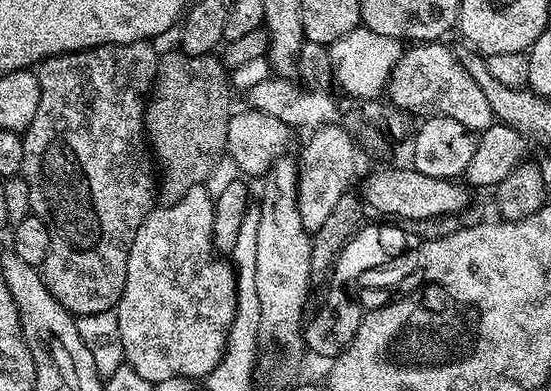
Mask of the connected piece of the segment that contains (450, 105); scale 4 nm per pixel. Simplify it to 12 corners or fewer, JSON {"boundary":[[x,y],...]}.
{"boundary":[[441,40],[410,45],[389,77],[409,116],[474,132],[495,122],[483,88]]}

